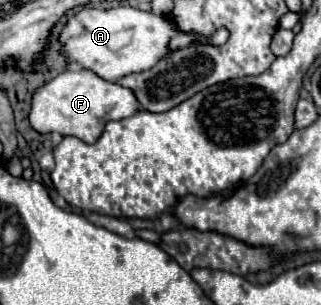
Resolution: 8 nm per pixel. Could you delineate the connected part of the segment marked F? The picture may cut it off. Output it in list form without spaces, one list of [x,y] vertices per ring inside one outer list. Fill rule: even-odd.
[[[82,69],[82,71],[64,71],[46,85],[38,87],[32,95],[32,107],[28,119],[34,131],[38,133],[72,135],[82,139],[84,143],[94,143],[108,121],[130,117],[136,111],[138,111],[136,97],[132,97],[130,89],[104,81],[94,73]]]

